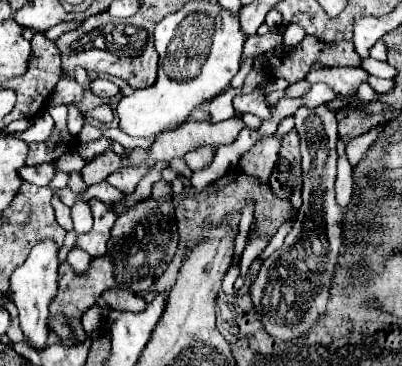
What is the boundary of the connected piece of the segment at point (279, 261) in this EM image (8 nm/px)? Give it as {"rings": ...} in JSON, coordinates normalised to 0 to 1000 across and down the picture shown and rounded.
{"rings":[[[794,287],[784,298],[744,292],[734,309],[734,352],[749,374],[754,423],[754,560],[704,675],[659,708],[624,784],[629,833],[659,899],[689,932],[714,932],[769,904],[808,850],[838,697],[853,675],[843,620],[853,582],[833,549],[828,516],[843,380],[833,303],[813,287]]]}

